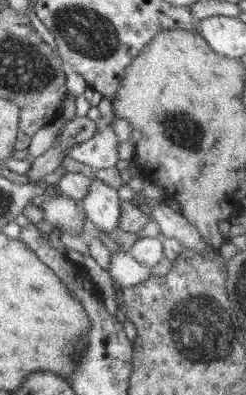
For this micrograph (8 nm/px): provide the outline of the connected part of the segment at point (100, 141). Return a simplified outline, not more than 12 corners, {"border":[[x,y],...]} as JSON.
{"border":[[100,117],[95,135],[67,156],[96,170],[115,167],[119,137]]}

